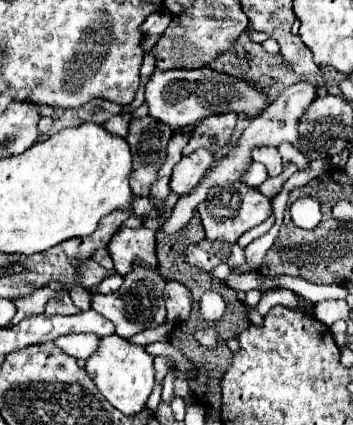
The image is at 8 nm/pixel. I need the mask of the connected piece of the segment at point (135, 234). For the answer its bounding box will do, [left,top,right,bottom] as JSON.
[108,228,156,276]

